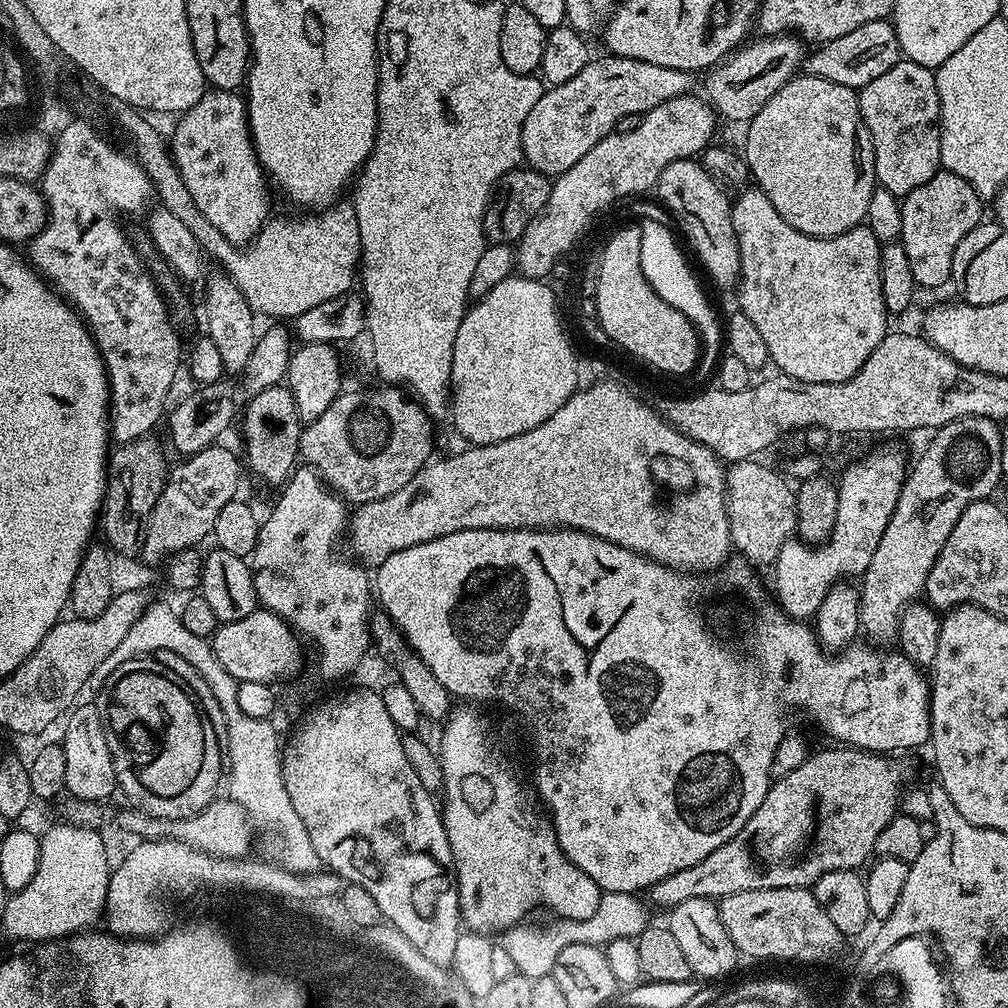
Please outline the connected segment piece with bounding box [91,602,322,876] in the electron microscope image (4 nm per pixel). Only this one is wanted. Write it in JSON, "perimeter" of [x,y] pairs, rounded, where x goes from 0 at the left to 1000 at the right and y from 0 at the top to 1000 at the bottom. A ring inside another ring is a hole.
{"perimeter":[[[148,598],[147,603],[131,620],[117,640],[113,649],[105,652],[105,657],[93,665],[90,673],[92,680],[98,681],[121,657],[134,655],[136,651],[153,647],[172,647],[177,649],[196,669],[200,669],[204,681],[208,681],[208,688],[216,692],[216,702],[224,712],[224,732],[228,736],[228,756],[224,760],[225,789],[243,805],[246,813],[255,822],[262,824],[266,832],[265,848],[275,858],[292,868],[304,869],[319,861],[318,855],[312,847],[308,830],[304,827],[304,820],[300,813],[296,812],[288,791],[284,788],[284,779],[281,775],[281,756],[279,754],[280,730],[274,727],[269,713],[248,712],[248,708],[240,708],[240,700],[236,700],[236,677],[224,667],[220,658],[213,652],[209,638],[203,632],[191,629],[181,621],[176,604],[167,599]]]}

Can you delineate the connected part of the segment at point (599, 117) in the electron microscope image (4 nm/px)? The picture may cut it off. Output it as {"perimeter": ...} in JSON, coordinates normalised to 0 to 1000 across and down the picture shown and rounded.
{"perimeter":[[[598,54],[584,59],[583,64],[565,81],[549,83],[530,101],[530,109],[522,113],[522,121],[518,125],[519,158],[523,166],[536,171],[539,175],[551,177],[557,175],[573,157],[581,153],[598,135],[610,128],[611,123],[621,113],[638,113],[647,110],[649,105],[661,101],[670,95],[678,95],[684,90],[688,77],[686,70],[663,68],[661,65],[651,65],[646,62],[631,61],[629,58]]]}

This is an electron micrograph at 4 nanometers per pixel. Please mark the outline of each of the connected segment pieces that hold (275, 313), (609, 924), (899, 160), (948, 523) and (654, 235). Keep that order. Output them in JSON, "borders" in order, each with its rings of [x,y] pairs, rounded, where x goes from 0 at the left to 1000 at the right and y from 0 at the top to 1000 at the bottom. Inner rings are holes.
{"borders":[[[[333,200],[309,214],[312,215],[294,218],[268,216],[263,219],[247,243],[233,244],[211,222],[210,230],[206,230],[206,234],[195,234],[193,238],[200,250],[207,257],[209,255],[216,260],[219,265],[217,267],[236,284],[236,288],[240,290],[251,310],[258,313],[262,312],[272,315],[292,317],[296,312],[303,311],[309,305],[348,289],[359,251],[353,208],[348,201]]],[[[599,885],[594,893],[592,903],[586,911],[577,913],[562,913],[554,911],[544,919],[522,919],[515,917],[501,924],[496,931],[496,939],[502,943],[515,967],[524,971],[545,968],[554,946],[567,938],[589,938],[600,939],[613,932],[630,932],[636,923],[643,919],[643,907],[634,894],[635,891],[623,885]]],[[[893,59],[879,73],[852,88],[853,112],[867,145],[870,184],[894,196],[934,170],[933,98],[929,72],[906,60]]],[[[959,413],[958,415],[950,415],[938,423],[928,426],[928,428],[924,430],[925,438],[922,438],[921,445],[914,450],[913,457],[911,457],[906,464],[904,461],[903,467],[900,469],[897,481],[895,482],[895,490],[891,494],[891,502],[887,506],[887,510],[883,514],[883,518],[875,530],[875,538],[871,538],[871,546],[867,546],[867,554],[863,554],[863,562],[859,562],[857,570],[851,579],[853,585],[853,622],[858,632],[866,631],[866,633],[861,633],[869,637],[877,637],[873,635],[888,636],[890,634],[893,621],[893,608],[912,592],[909,590],[914,590],[914,588],[917,587],[917,579],[921,575],[922,569],[925,567],[927,558],[931,554],[935,542],[938,542],[938,534],[942,534],[942,526],[946,526],[946,522],[950,518],[950,514],[954,514],[958,502],[962,502],[971,496],[981,495],[981,493],[985,491],[983,488],[991,482],[992,475],[997,471],[994,466],[994,431],[992,427],[993,422],[982,415],[978,415],[977,413]]],[[[643,216],[634,223],[637,232],[634,260],[637,270],[645,280],[646,286],[659,300],[664,300],[677,313],[682,314],[695,331],[697,362],[709,364],[713,358],[718,341],[716,321],[712,315],[689,272],[687,270],[676,246],[673,244],[666,228],[657,221]]]]}

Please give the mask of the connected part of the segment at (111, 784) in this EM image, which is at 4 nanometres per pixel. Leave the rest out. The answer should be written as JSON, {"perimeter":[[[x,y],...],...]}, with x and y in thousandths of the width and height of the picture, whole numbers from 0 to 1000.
{"perimeter":[[[94,697],[74,699],[64,713],[65,722],[61,738],[65,748],[64,785],[74,794],[103,796],[103,793],[116,783],[112,752],[105,739],[104,726],[101,724],[100,710]]]}

